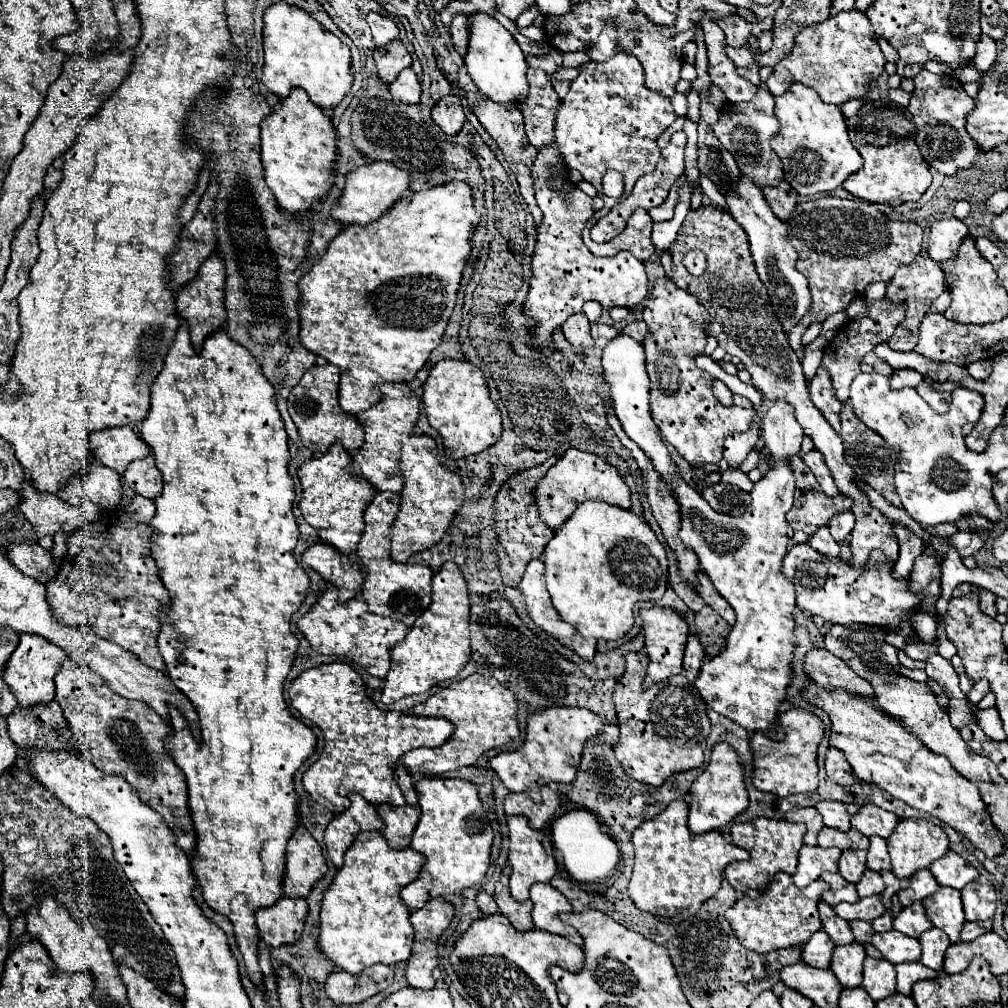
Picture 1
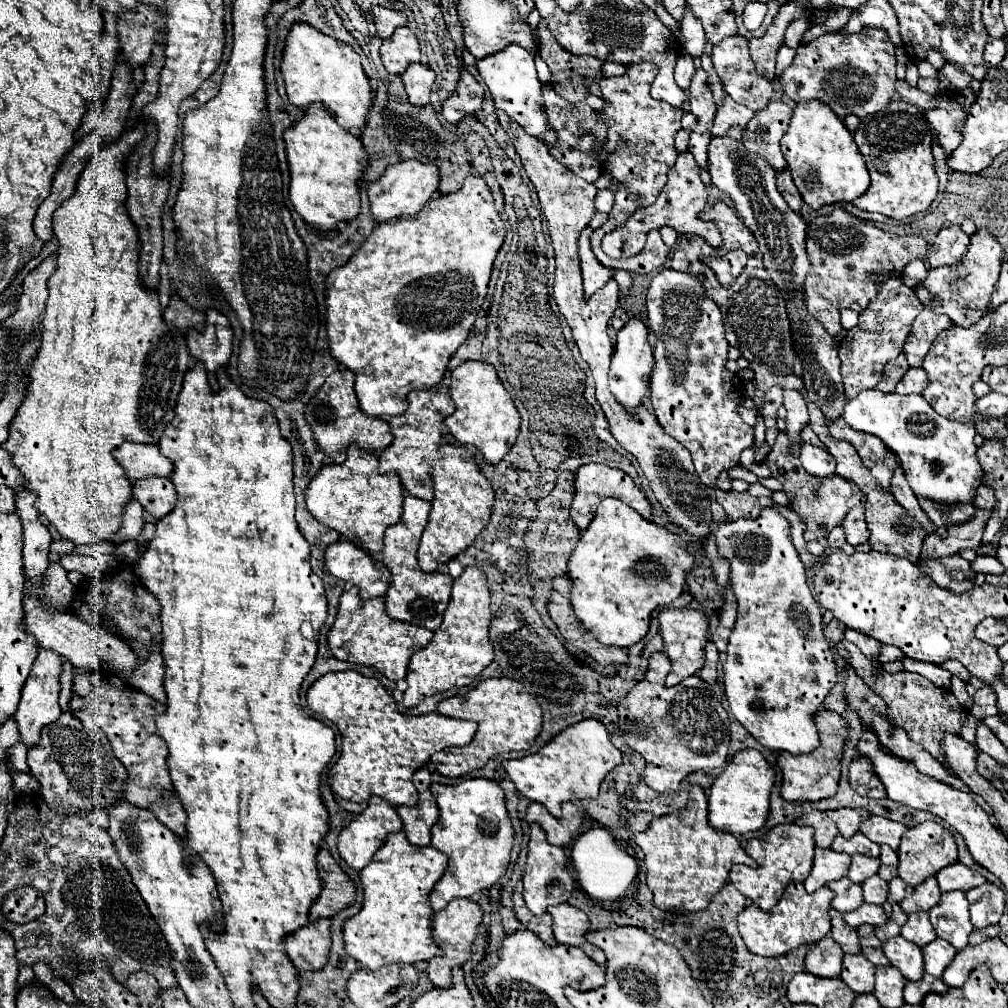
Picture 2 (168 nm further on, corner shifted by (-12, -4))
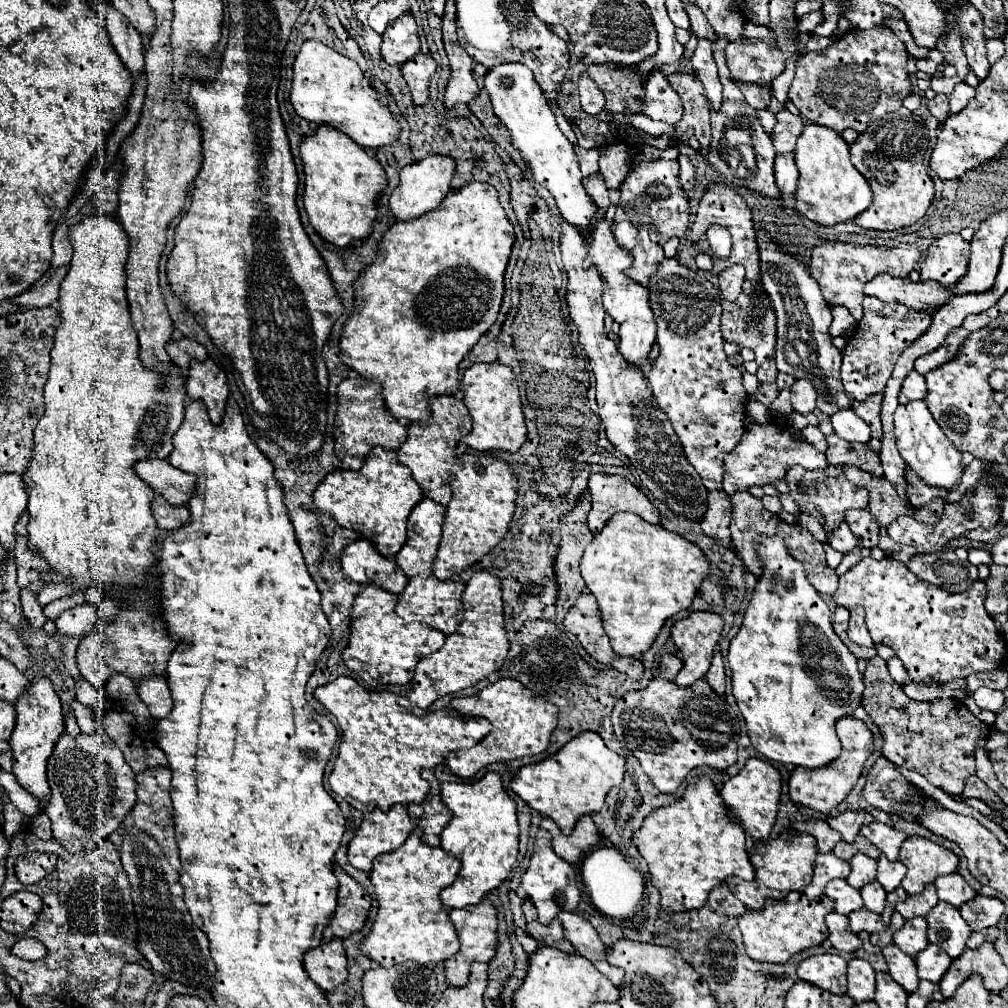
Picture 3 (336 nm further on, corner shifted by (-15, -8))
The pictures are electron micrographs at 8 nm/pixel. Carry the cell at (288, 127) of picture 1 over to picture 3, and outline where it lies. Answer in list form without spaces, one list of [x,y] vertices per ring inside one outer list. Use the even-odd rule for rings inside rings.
[[[321,125],[315,135],[303,139],[301,159],[305,167],[303,203],[315,231],[337,247],[367,239],[377,217],[375,199],[387,187],[387,177],[379,161],[329,125]]]

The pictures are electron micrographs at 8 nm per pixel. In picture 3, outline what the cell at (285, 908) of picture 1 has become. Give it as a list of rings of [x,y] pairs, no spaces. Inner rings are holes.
[[[339,939],[321,943],[321,947],[307,951],[303,963],[309,977],[327,993],[335,991],[349,975],[347,957]]]

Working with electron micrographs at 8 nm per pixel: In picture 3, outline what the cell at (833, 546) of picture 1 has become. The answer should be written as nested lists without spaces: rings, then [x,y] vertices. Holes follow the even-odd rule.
[[[839,523],[839,527],[835,531],[831,531],[829,535],[829,545],[835,549],[835,551],[841,551],[841,553],[849,553],[853,549],[857,549],[857,539],[855,535],[851,533],[851,529],[847,527],[847,523]]]

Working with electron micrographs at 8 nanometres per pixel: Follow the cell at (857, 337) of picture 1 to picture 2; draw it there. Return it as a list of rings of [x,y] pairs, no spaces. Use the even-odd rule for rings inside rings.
[[[888,279],[884,283],[878,297],[860,313],[858,325],[852,327],[852,331],[846,331],[846,337],[840,341],[838,351],[842,361],[842,381],[848,399],[854,399],[864,389],[876,387],[884,365],[902,353],[912,321],[920,311],[922,303],[918,301],[912,287],[908,287],[902,279]]]

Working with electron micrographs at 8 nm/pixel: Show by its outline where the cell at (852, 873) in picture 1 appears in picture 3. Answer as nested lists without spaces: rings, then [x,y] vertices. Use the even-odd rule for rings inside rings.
[[[857,853],[851,861],[851,873],[847,877],[847,883],[851,887],[857,887],[861,889],[863,885],[875,881],[875,875],[877,875],[877,861],[863,855],[863,853]]]

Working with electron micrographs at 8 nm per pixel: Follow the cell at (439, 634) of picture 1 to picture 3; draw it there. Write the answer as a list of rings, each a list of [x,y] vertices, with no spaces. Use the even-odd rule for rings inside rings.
[[[485,569],[475,571],[463,593],[463,607],[465,615],[457,631],[453,635],[447,635],[445,645],[439,651],[423,657],[417,663],[411,687],[413,687],[413,701],[421,709],[427,709],[433,701],[437,701],[443,695],[457,693],[465,687],[475,685],[481,679],[487,679],[493,671],[499,671],[507,659],[509,639],[503,619],[499,577],[491,575]]]

